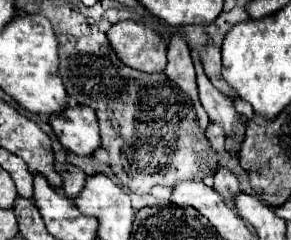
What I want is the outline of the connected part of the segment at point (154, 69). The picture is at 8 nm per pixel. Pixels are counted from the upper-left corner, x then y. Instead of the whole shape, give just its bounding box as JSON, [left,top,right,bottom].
[106,21,166,73]

